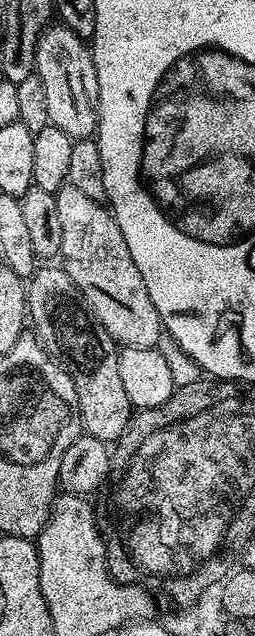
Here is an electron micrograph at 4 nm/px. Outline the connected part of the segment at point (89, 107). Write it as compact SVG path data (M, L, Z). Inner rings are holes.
M50 26L41 33L37 43L37 71L47 94L47 114L49 123L54 124L72 140L88 140L97 130L97 111L99 110L99 78L95 74L95 62L90 45L80 40L70 28Z

